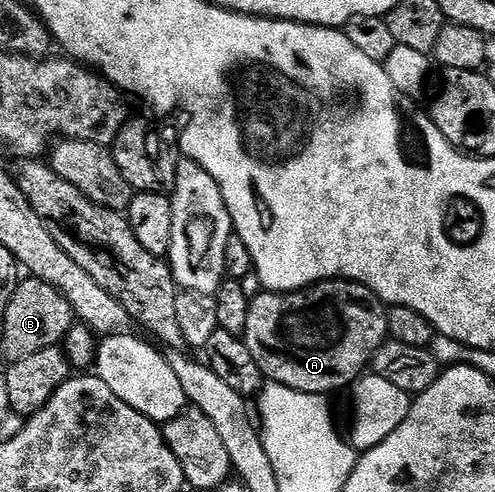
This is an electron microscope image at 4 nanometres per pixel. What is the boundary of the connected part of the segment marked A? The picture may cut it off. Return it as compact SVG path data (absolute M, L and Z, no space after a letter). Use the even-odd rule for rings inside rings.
M323 279L315 287L303 287L300 291L270 291L261 290L259 295L254 296L247 304L249 312L246 316L246 325L242 338L246 349L250 351L250 357L254 357L254 365L264 374L265 380L281 383L290 389L298 389L302 393L311 395L331 396L331 391L340 391L351 388L352 384L369 370L374 353L389 338L388 334L388 312L385 304L366 285L354 283L351 279Z

